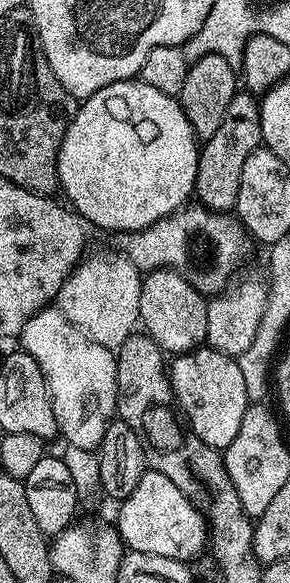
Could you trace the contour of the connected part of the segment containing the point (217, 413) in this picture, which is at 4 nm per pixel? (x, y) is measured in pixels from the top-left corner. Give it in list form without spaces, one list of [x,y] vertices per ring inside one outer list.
[[[210,347],[193,348],[191,352],[181,352],[171,361],[170,375],[176,402],[187,427],[202,442],[221,450],[234,442],[238,426],[242,426],[242,414],[249,406],[248,377],[235,359]]]

